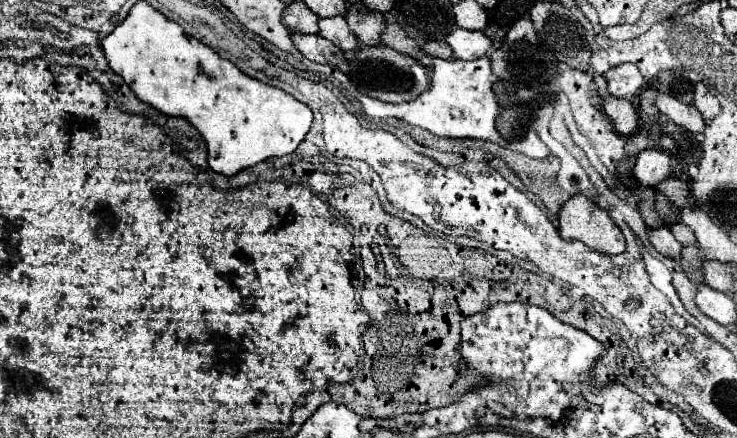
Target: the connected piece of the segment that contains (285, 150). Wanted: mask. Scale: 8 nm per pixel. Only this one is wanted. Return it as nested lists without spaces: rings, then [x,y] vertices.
[[[137,2],[129,10],[127,18],[111,34],[107,34],[101,44],[111,70],[129,84],[139,100],[167,116],[189,120],[201,132],[209,152],[209,166],[219,174],[233,176],[267,158],[291,154],[309,132],[313,120],[313,112],[309,106],[301,104],[291,94],[275,86],[249,78],[231,60],[221,58],[203,42],[187,36],[177,22],[165,18],[149,2]]]

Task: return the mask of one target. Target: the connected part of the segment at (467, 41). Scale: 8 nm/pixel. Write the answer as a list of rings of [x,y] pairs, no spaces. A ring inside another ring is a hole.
[[[463,28],[451,32],[445,40],[453,48],[453,54],[461,60],[477,60],[485,56],[493,46],[493,42],[485,36],[485,32],[471,32]]]

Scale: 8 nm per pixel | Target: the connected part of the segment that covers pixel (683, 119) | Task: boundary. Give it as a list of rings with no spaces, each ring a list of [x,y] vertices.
[[[659,94],[657,96],[657,108],[669,116],[677,126],[689,130],[689,132],[703,132],[703,128],[707,126],[705,118],[701,116],[701,112],[691,106],[691,104],[683,104],[681,100],[669,96],[669,94]]]

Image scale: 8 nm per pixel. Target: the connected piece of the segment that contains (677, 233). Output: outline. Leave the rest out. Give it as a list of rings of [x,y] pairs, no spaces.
[[[673,224],[673,226],[671,226],[671,232],[673,232],[673,236],[675,236],[683,246],[695,246],[695,244],[697,244],[693,232],[691,232],[685,224]]]

